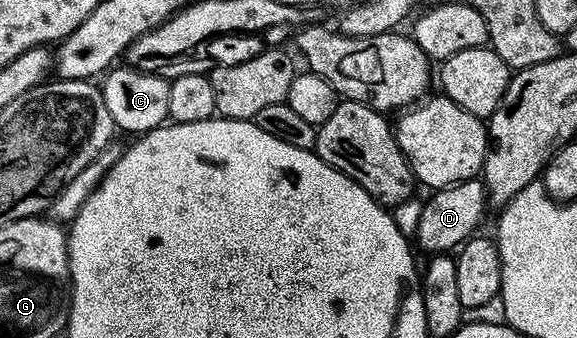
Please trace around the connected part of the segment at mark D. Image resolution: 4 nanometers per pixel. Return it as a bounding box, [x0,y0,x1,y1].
[415,178,489,256]

